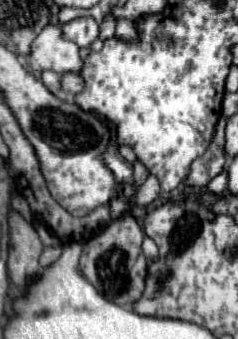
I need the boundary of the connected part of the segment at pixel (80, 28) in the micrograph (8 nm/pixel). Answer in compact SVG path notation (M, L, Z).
M75 18L61 26L65 38L73 40L77 46L85 48L99 36L99 24L93 18Z

